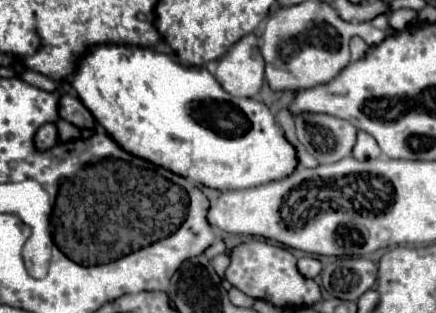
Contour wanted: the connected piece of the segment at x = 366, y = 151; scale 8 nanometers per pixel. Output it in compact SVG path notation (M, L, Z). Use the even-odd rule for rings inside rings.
M357 132L357 142L353 148L353 158L357 160L369 160L369 158L377 158L381 154L375 138L367 132Z

